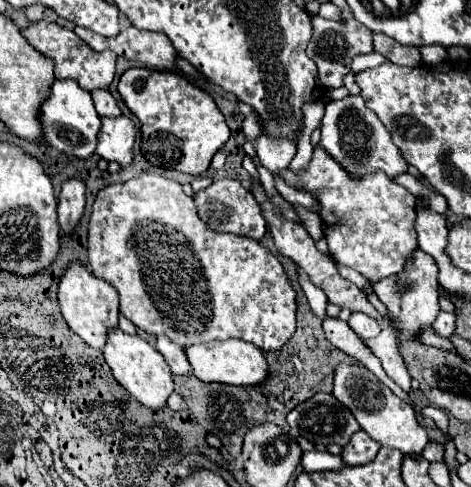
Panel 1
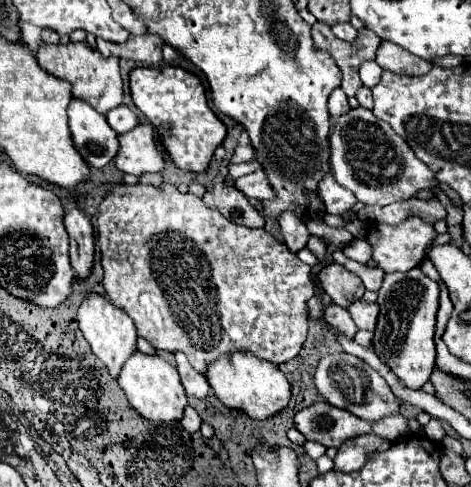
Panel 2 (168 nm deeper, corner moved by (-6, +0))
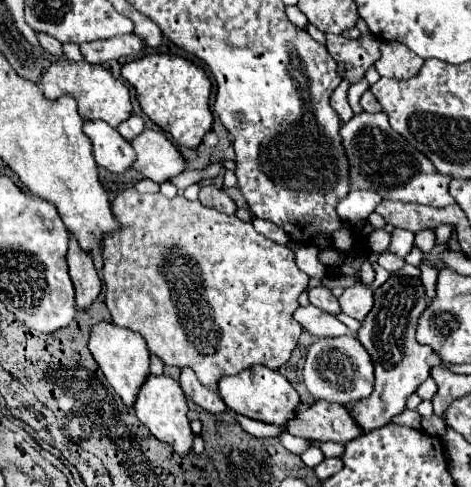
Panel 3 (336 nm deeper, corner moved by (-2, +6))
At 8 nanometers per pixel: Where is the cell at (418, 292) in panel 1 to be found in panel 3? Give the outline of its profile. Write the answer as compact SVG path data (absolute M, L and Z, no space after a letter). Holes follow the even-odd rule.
M389 277L387 283L375 291L375 305L357 331L357 339L369 351L375 365L375 391L363 401L349 405L349 413L355 423L361 425L363 433L391 423L391 419L405 409L407 397L415 393L417 387L429 377L431 369L427 357L433 353L433 349L419 345L415 339L417 321L425 307L427 299L421 279Z

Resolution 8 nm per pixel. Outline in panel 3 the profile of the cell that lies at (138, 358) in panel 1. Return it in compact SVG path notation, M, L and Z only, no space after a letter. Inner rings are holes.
M149 375L147 381L143 383L137 401L135 401L135 413L139 417L139 421L163 443L171 445L173 453L185 457L193 451L193 437L195 433L189 427L189 419L187 419L187 403L185 403L185 395L179 387L179 383L167 375L155 377Z

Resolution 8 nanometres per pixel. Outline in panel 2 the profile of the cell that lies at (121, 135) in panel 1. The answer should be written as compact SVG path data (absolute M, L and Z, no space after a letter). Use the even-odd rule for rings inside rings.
M139 123L127 133L117 135L119 155L115 155L115 165L123 173L159 173L163 169L163 157L153 141L153 127L149 123Z

